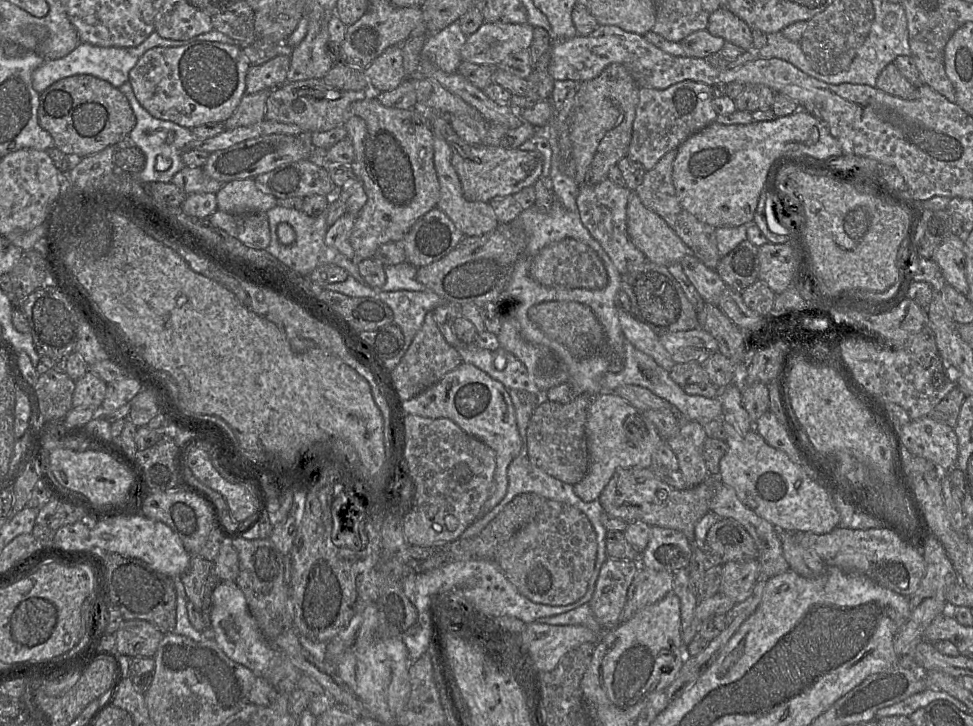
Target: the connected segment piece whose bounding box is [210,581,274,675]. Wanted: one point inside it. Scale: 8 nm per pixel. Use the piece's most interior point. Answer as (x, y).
(237, 633)

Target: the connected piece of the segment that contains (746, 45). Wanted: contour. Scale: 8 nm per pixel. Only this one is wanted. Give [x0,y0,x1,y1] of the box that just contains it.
[707,7,753,51]

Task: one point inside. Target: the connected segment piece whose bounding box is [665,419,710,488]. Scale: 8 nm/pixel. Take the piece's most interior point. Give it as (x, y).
(688, 444)

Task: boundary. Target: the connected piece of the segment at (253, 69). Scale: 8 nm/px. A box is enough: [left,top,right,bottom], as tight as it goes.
[245,54,290,94]

